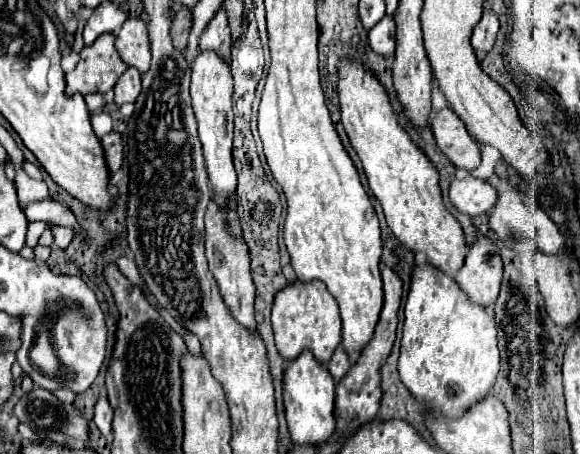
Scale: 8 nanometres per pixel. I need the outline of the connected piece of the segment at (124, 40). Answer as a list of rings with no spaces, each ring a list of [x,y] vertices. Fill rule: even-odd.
[[[128,19],[116,37],[116,49],[126,65],[146,73],[150,67],[150,39],[146,23],[140,19]]]

